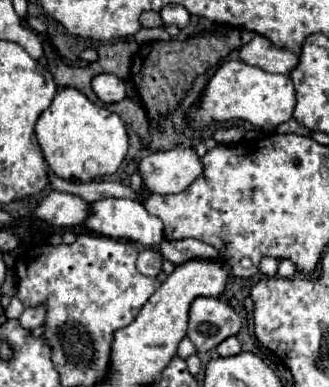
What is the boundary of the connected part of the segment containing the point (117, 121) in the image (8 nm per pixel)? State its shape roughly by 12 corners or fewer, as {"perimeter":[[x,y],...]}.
{"perimeter":[[74,87],[36,121],[48,167],[66,181],[118,171],[124,121]]}

